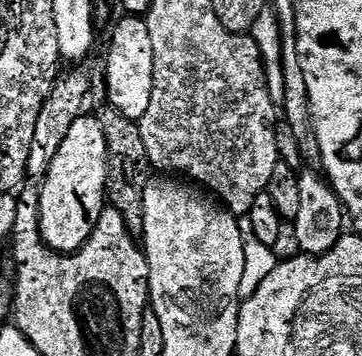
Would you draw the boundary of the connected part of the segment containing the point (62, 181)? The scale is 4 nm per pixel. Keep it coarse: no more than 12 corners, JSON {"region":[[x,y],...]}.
{"region":[[75,119],[39,194],[38,235],[73,254],[103,219],[101,123]]}

